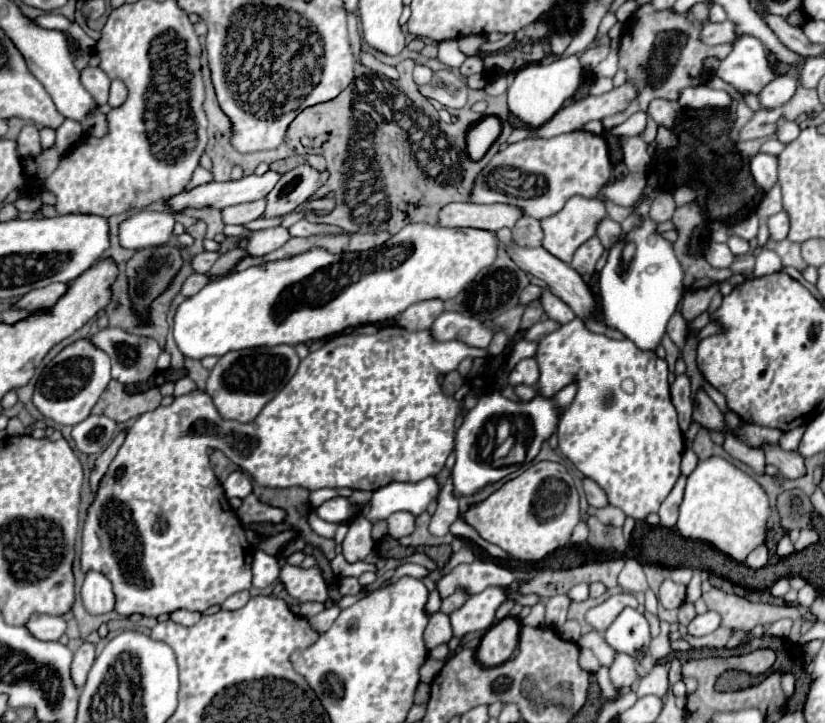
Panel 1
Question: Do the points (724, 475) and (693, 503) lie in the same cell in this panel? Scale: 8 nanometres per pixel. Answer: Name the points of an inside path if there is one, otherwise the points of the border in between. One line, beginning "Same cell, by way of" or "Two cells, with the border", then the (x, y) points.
Same cell, by way of (704, 484)

